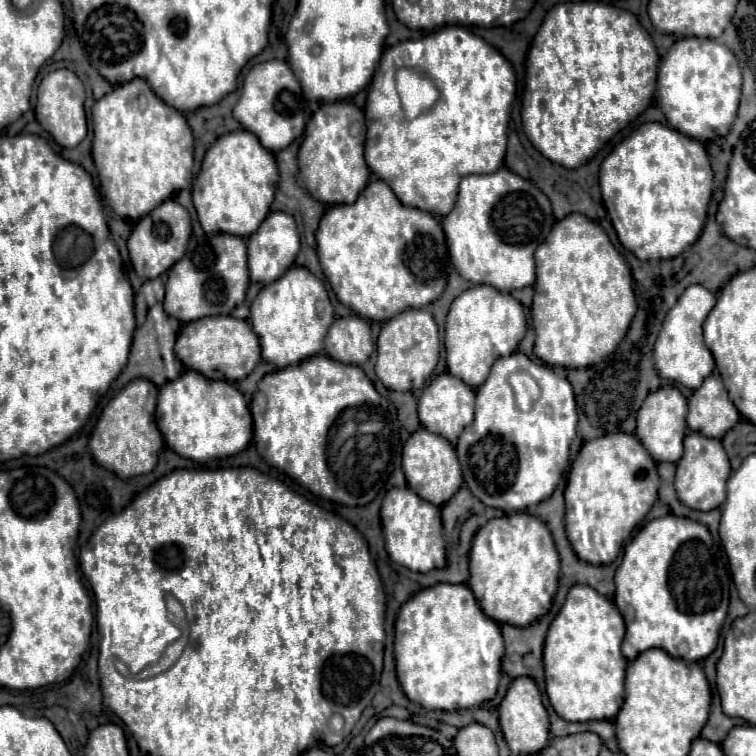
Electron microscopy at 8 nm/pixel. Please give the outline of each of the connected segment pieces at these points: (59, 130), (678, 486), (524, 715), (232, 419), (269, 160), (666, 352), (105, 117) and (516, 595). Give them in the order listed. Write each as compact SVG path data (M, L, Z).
M57 69L47 73L37 87L35 117L41 123L41 127L51 133L57 145L77 147L87 135L87 117L83 103L85 103L85 87L81 79L69 69Z
M687 433L685 453L681 461L677 463L677 475L675 475L675 491L683 505L697 509L697 511L717 509L725 501L725 483L727 483L729 473L731 473L731 465L719 439L709 439L697 433Z
M517 677L511 683L505 699L499 705L499 723L503 729L505 741L515 755L535 755L547 745L547 741L549 741L549 715L543 705L541 693L531 677Z
M185 371L161 387L155 421L171 451L197 463L239 455L253 437L253 419L243 393L233 383L211 381L197 371Z
M233 131L219 137L205 153L201 173L193 183L193 203L205 233L231 233L249 237L269 213L279 169L271 151L267 151L251 131Z
M689 285L685 293L677 299L675 307L669 309L669 313L661 323L661 331L653 347L655 371L659 373L659 377L677 381L687 389L697 389L701 387L705 377L711 375L711 371L715 369L715 361L711 351L703 343L701 325L705 321L705 315L709 315L709 311L713 309L713 305L715 305L715 295L709 289L701 285Z
M133 79L101 97L93 109L93 161L105 203L121 219L137 221L191 181L193 133L177 109L163 103L143 79Z
M529 513L491 519L473 539L469 553L469 589L483 613L495 623L527 627L549 613L557 593L559 555L547 525Z

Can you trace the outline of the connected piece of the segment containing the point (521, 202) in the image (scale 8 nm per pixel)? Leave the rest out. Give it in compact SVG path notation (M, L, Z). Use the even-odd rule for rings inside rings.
M501 167L491 175L461 179L457 203L443 219L443 231L451 263L463 279L513 291L535 283L533 253L545 241L553 223L549 197L517 173Z

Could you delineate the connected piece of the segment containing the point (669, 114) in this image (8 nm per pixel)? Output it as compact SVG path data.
M679 39L659 65L655 101L665 113L669 127L697 141L725 137L737 117L741 99L741 67L737 57L715 39Z

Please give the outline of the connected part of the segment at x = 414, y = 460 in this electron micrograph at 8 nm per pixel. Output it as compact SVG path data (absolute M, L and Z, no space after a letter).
M425 427L417 429L403 445L403 473L405 473L407 485L413 491L417 491L421 499L429 499L429 503L433 505L447 503L463 485L457 453L453 445L447 439L441 439L441 435L433 435L431 431L425 431Z

